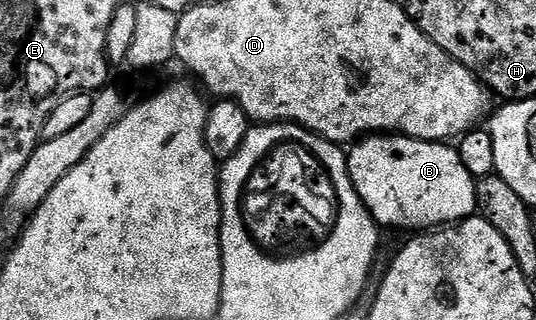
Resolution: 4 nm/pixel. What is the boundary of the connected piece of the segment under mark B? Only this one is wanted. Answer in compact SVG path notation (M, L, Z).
M375 132L370 136L364 136L350 147L347 154L347 171L353 180L353 188L357 192L357 196L365 204L365 208L370 212L371 217L375 219L380 227L392 226L395 230L415 230L411 232L427 232L432 228L442 228L457 222L462 222L464 218L470 218L476 213L475 204L475 188L476 179L465 168L465 164L461 164L461 156L458 149L452 148L450 145L441 142L426 142L420 138L408 138L406 134L397 134L394 132Z

